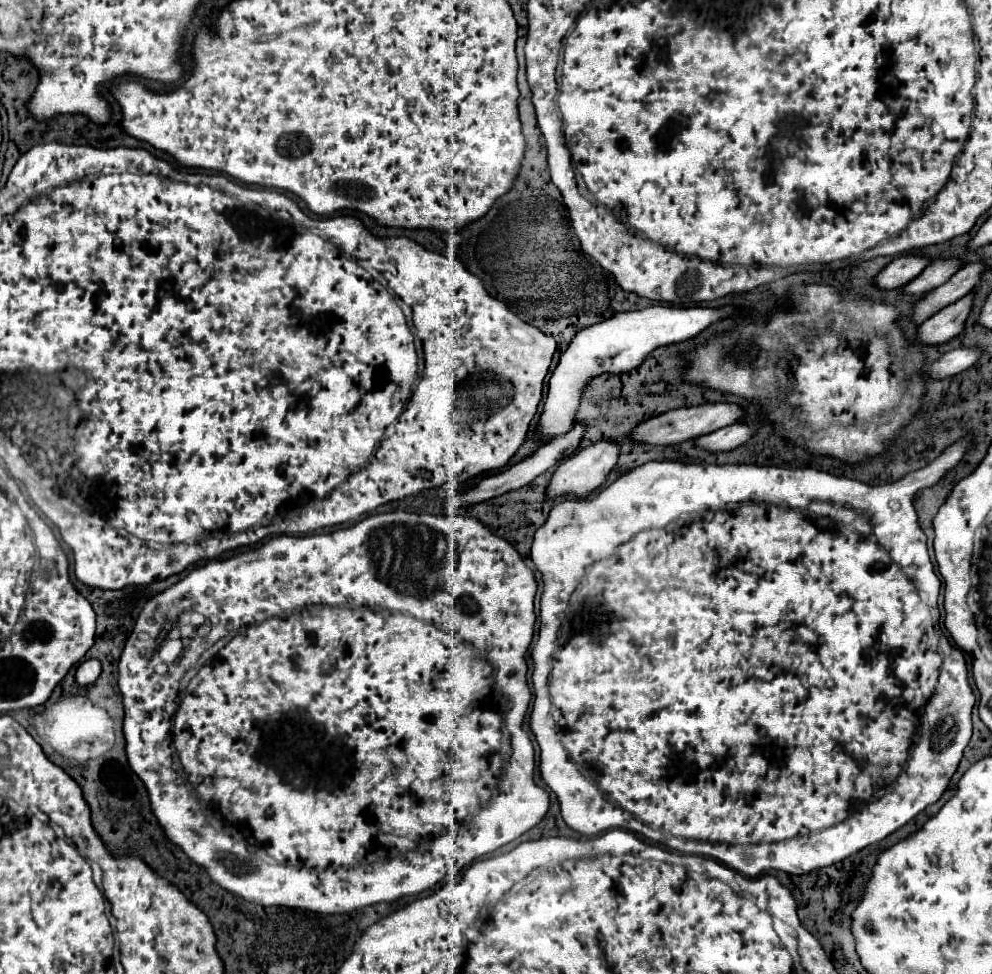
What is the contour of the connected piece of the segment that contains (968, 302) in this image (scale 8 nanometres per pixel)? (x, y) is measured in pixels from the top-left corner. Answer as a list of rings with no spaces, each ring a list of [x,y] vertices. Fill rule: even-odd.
[[[973,293],[943,307],[939,313],[929,317],[919,327],[919,339],[923,343],[933,345],[933,343],[945,343],[947,339],[959,335],[965,327],[969,313],[971,313],[971,305],[973,305]]]

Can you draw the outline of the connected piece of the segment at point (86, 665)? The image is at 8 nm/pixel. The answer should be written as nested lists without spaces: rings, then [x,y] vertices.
[[[87,659],[83,661],[79,667],[77,667],[77,673],[75,673],[75,681],[79,685],[91,685],[95,683],[95,679],[99,677],[101,673],[101,663],[97,659]]]

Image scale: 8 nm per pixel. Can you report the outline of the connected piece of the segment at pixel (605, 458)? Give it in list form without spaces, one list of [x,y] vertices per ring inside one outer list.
[[[599,441],[591,447],[587,447],[585,451],[579,451],[577,455],[569,457],[567,461],[563,461],[557,467],[557,471],[553,473],[553,477],[545,489],[545,497],[547,499],[555,499],[561,495],[573,495],[577,499],[589,497],[597,487],[601,487],[607,481],[607,475],[615,467],[617,457],[619,457],[619,445],[611,443],[611,441]]]

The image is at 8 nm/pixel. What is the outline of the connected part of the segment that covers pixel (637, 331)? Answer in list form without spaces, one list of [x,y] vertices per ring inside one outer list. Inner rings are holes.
[[[655,305],[643,311],[627,311],[617,313],[607,321],[601,321],[597,325],[589,325],[581,329],[569,343],[567,351],[561,355],[561,361],[557,369],[553,371],[549,379],[549,393],[547,401],[539,419],[537,427],[537,441],[549,443],[551,439],[565,435],[573,429],[575,417],[583,399],[585,387],[597,377],[597,375],[623,375],[631,369],[639,367],[647,353],[661,345],[669,343],[681,343],[687,339],[693,339],[697,333],[701,333],[705,327],[709,327],[713,321],[731,315],[735,309],[707,309],[707,307],[663,307]]]

